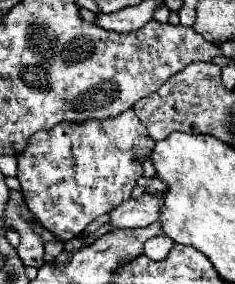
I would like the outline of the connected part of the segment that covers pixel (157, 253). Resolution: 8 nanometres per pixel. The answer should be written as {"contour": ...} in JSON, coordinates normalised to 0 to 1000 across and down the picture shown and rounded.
{"contour":[[[681,827],[681,835],[647,835],[621,849],[613,863],[613,898],[638,905],[647,919],[681,919],[698,905],[715,905],[715,891],[732,884],[740,849],[715,827]]]}

